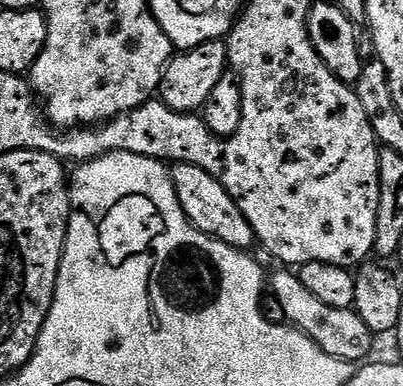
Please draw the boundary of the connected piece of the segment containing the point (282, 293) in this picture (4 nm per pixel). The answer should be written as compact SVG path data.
M279 268L279 271L272 278L270 275L269 294L270 297L271 294L275 297L280 312L288 318L284 319L294 329L301 331L305 336L309 336L309 340L316 342L325 352L329 352L329 356L337 356L337 360L356 364L362 363L368 357L366 354L371 350L373 335L370 328L365 324L365 320L361 320L361 316L356 314L354 309L329 308L329 304L317 300L317 296L312 296L309 288L305 288L305 284L301 284L299 275L294 269Z

